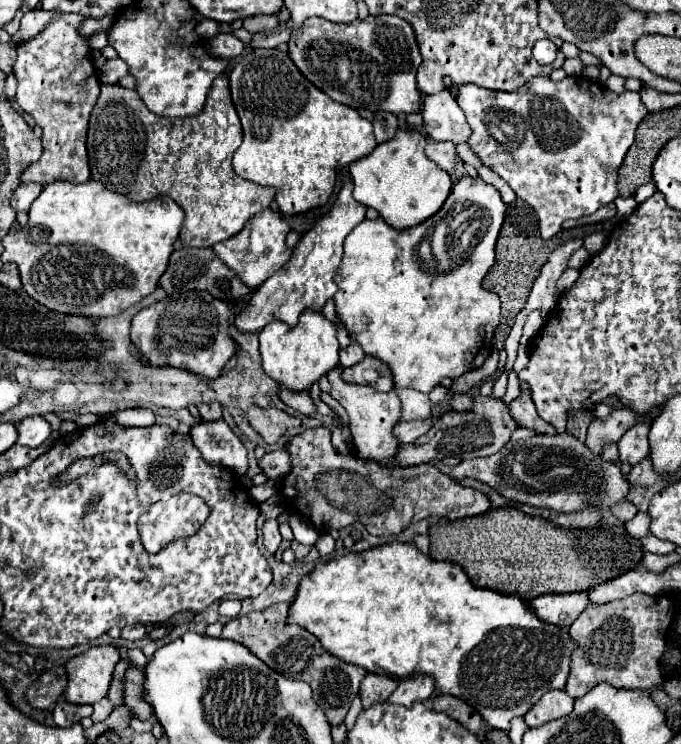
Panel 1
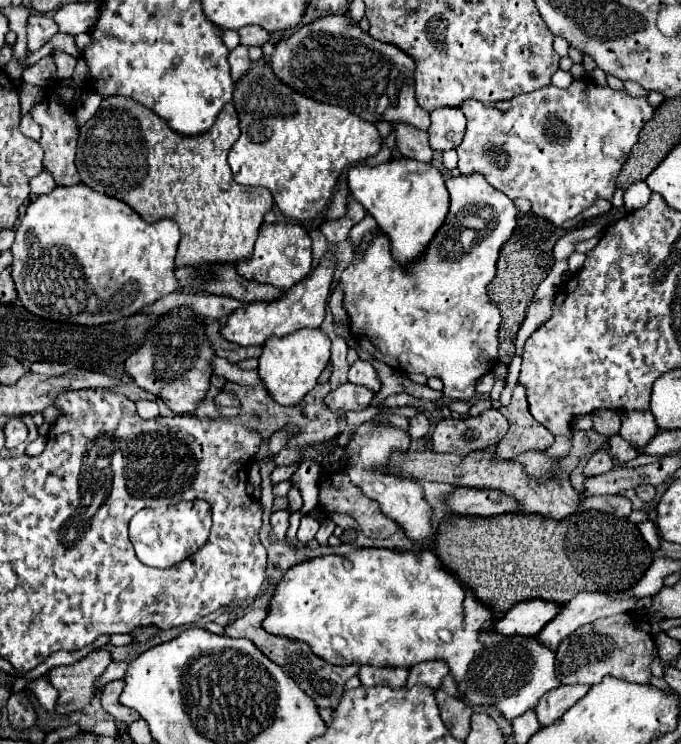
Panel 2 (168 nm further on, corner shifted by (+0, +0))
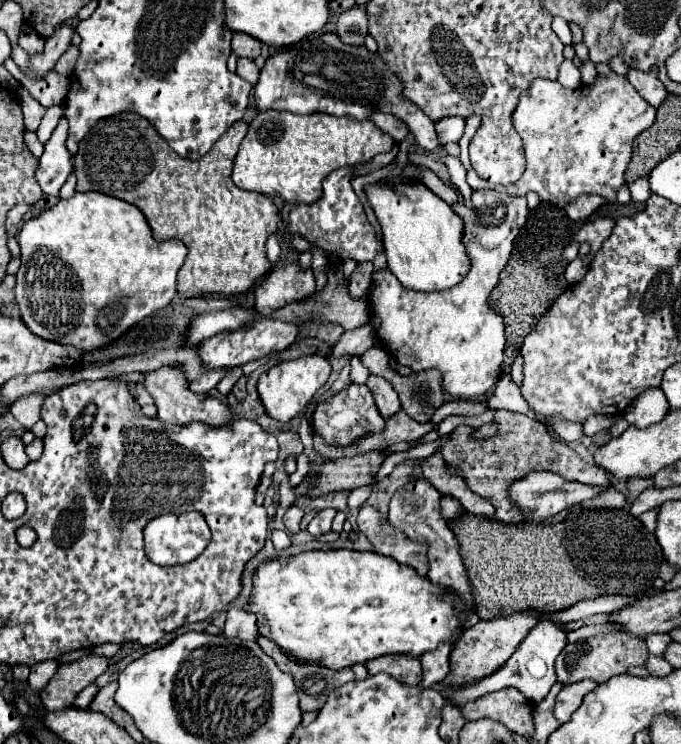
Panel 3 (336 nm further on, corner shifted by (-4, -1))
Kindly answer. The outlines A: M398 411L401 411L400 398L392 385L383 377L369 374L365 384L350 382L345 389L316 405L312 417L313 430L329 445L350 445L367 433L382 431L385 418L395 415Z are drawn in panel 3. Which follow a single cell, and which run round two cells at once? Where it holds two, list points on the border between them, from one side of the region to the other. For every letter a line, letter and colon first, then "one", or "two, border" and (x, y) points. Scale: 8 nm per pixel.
A: two, border (366, 384), (373, 397), (375, 407), (384, 418)

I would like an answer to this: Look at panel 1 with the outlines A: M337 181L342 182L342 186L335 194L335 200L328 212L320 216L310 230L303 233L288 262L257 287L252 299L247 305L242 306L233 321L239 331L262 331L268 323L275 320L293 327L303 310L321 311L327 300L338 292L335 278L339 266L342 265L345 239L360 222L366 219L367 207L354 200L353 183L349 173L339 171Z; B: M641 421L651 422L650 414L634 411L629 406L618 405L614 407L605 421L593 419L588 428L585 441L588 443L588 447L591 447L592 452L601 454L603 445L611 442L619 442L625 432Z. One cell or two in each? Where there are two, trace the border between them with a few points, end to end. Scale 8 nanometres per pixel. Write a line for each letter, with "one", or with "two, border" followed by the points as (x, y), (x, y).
A: one
B: one

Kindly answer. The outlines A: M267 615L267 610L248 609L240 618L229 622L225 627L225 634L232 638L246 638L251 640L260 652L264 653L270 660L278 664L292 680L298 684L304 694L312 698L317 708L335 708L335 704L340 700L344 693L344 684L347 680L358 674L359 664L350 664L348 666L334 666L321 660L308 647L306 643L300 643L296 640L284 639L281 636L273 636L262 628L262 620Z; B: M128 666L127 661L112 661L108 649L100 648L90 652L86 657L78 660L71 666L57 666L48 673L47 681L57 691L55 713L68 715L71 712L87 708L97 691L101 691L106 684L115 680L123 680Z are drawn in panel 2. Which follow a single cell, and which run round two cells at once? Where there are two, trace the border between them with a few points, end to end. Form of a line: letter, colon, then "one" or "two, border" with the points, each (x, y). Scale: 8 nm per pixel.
A: one
B: two, border (113, 661), (94, 680), (92, 687), (96, 691)

